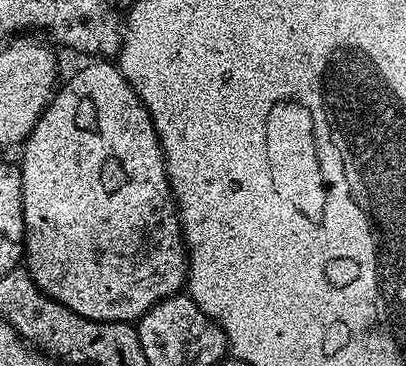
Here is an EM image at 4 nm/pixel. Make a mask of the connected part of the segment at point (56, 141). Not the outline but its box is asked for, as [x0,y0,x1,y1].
[21,58,188,322]

